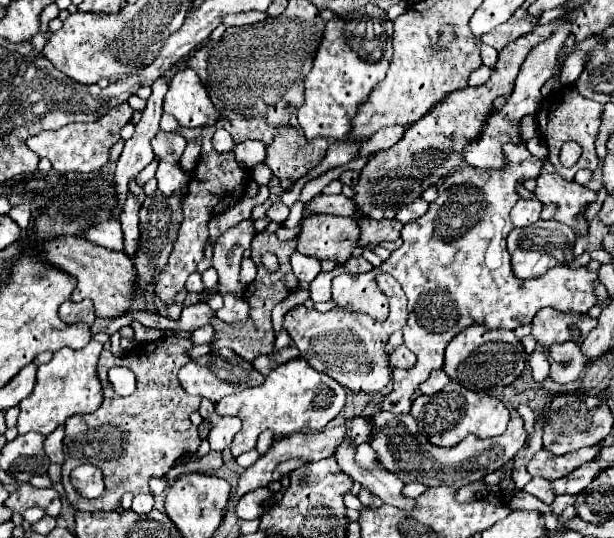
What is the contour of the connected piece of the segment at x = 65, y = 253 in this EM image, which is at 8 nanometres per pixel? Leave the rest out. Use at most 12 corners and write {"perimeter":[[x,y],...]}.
{"perimeter":[[85,238],[41,246],[45,262],[77,278],[73,302],[97,318],[135,300],[135,262]]}

